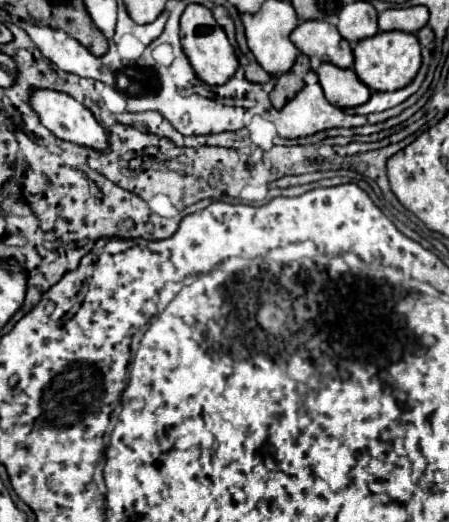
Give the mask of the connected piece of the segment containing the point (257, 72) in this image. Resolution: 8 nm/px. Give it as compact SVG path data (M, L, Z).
M247 64L243 70L249 82L269 82L271 80L271 76L259 64Z

